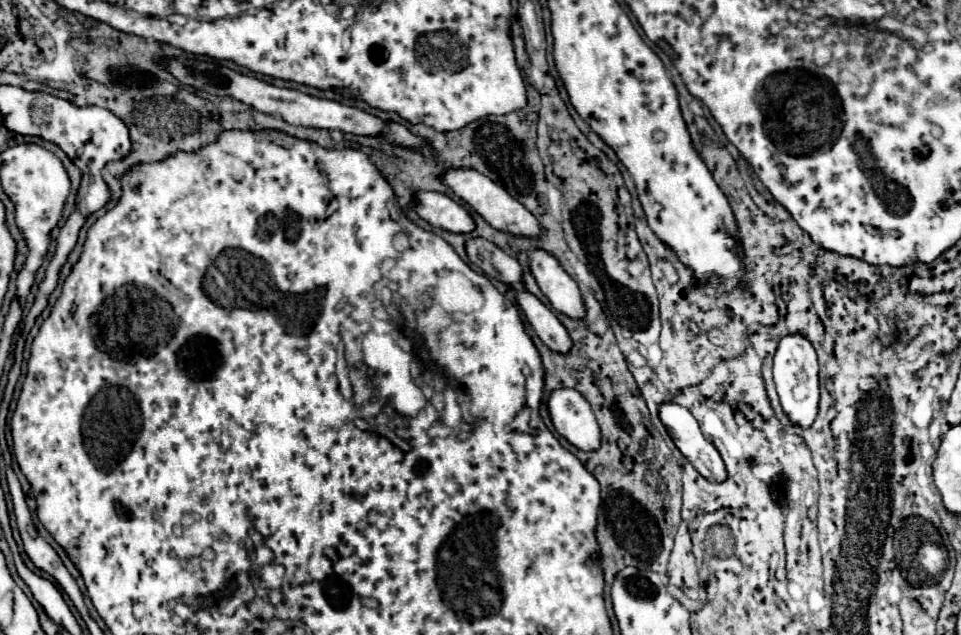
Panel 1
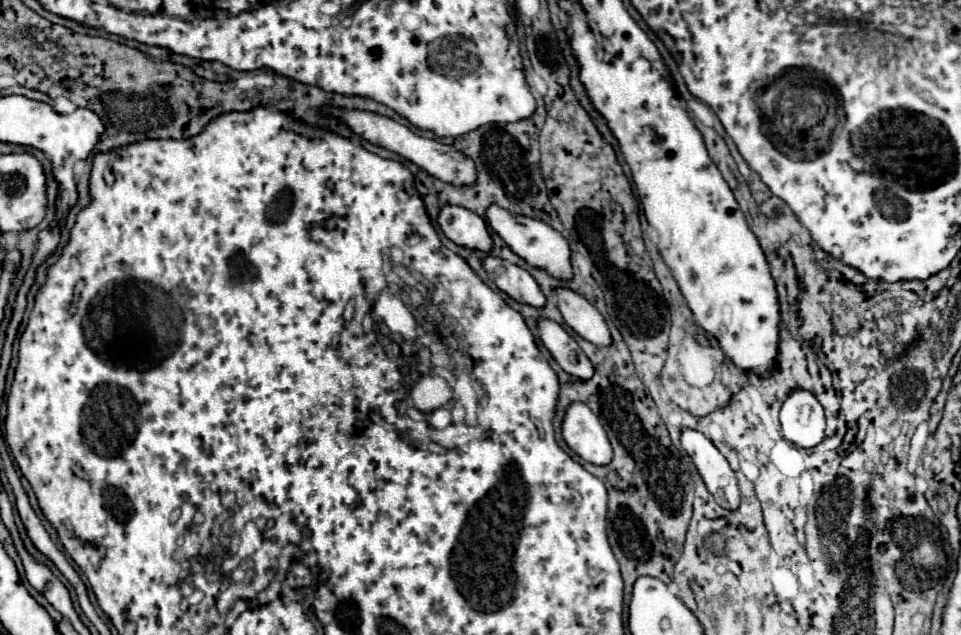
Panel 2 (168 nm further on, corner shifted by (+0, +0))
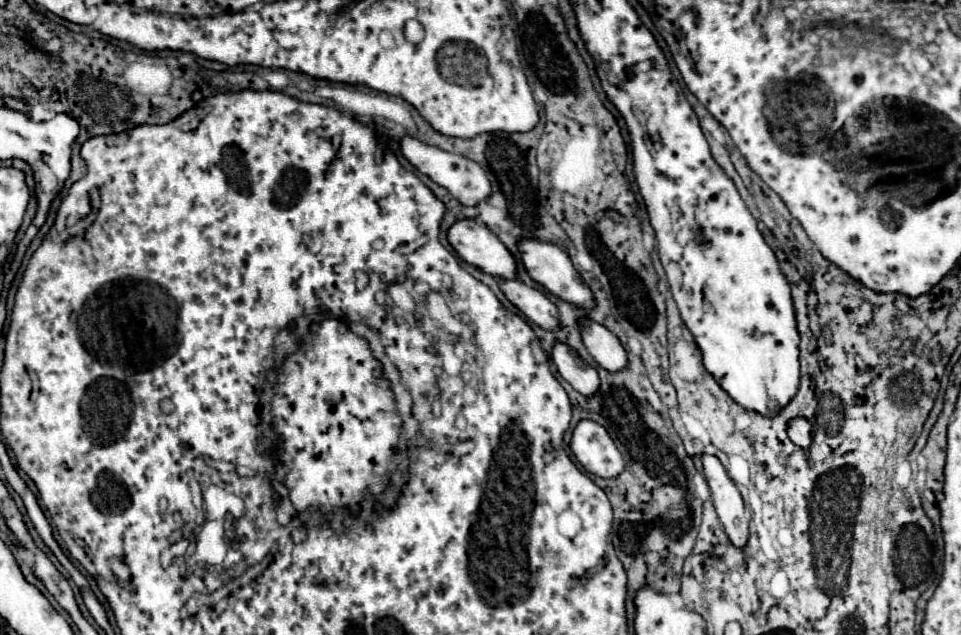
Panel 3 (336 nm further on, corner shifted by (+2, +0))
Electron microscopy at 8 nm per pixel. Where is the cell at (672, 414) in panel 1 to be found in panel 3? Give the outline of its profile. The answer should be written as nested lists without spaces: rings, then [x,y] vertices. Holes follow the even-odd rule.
[[[701,455],[703,473],[713,493],[713,505],[719,521],[735,547],[743,547],[749,537],[749,519],[735,481],[727,475],[723,463],[715,455]]]

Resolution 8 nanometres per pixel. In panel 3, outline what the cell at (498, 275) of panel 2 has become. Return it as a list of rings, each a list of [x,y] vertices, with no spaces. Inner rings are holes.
[[[499,279],[499,287],[503,295],[531,321],[535,321],[543,329],[559,329],[559,313],[557,307],[535,287],[525,285],[519,279]]]

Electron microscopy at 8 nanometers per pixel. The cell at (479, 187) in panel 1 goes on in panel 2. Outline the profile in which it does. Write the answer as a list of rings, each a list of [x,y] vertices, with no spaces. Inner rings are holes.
[[[491,205],[487,209],[487,219],[489,219],[489,225],[499,233],[499,237],[511,247],[511,251],[515,255],[519,255],[521,259],[525,259],[529,265],[539,267],[539,269],[547,271],[549,275],[553,275],[555,279],[561,279],[561,281],[571,281],[573,279],[569,243],[559,231],[555,231],[547,223],[531,219],[531,217],[523,217],[523,215],[515,217],[515,215],[511,215],[509,211],[505,211],[497,205]]]

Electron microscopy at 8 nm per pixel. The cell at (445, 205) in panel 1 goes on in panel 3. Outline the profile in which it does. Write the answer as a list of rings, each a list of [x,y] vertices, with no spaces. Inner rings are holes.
[[[475,219],[455,221],[447,231],[447,239],[463,261],[497,279],[515,277],[513,255],[485,225]]]

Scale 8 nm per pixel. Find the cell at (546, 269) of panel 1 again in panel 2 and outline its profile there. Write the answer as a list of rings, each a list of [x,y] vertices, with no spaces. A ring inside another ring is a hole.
[[[557,289],[557,305],[565,323],[583,339],[597,347],[611,345],[611,333],[603,315],[579,293],[571,289]]]

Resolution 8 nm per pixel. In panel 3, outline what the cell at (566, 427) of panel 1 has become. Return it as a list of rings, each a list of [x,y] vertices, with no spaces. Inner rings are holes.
[[[581,419],[575,425],[571,451],[589,473],[599,477],[617,477],[625,467],[621,453],[617,451],[605,427],[591,419]]]

